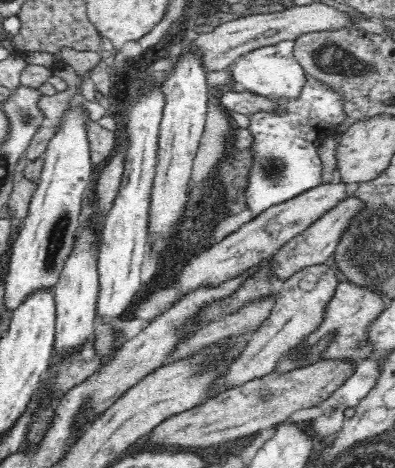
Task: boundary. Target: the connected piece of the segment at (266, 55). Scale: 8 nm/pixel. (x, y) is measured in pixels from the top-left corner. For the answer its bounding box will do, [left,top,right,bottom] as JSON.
[232,40,304,97]

